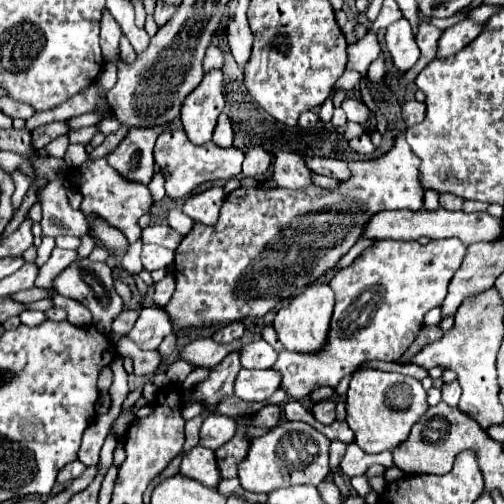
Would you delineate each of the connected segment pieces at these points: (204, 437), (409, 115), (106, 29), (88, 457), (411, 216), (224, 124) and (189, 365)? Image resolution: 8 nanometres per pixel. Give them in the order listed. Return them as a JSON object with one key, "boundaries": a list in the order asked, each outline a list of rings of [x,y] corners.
{"boundaries":[[[[210,414],[200,430],[200,444],[208,446],[210,450],[220,448],[228,440],[232,440],[236,434],[236,420],[222,416],[222,414]]],[[[410,100],[402,106],[402,118],[406,122],[406,126],[414,126],[418,122],[424,120],[424,104],[418,102],[418,100]]],[[[104,8],[102,12],[102,32],[100,32],[100,46],[102,46],[102,56],[106,60],[114,60],[118,54],[118,42],[122,36],[122,30],[118,26],[118,22],[112,18],[112,14]]],[[[104,414],[104,416],[96,416],[92,426],[88,426],[88,430],[82,436],[82,446],[78,450],[78,460],[82,464],[86,464],[86,466],[96,466],[98,464],[100,448],[104,444],[104,438],[108,436],[112,420],[114,418],[110,414]]],[[[438,208],[436,212],[428,210],[384,210],[370,218],[364,238],[376,238],[376,240],[418,240],[420,236],[428,236],[430,240],[442,240],[442,238],[460,238],[466,246],[474,242],[492,242],[492,238],[500,238],[500,218],[492,218],[486,212],[474,212],[466,214],[462,210],[450,212],[444,208]]],[[[220,114],[212,142],[214,142],[216,146],[220,146],[220,148],[230,148],[230,146],[232,146],[232,140],[234,140],[232,122],[230,122],[230,118],[228,118],[226,114]]],[[[178,360],[178,362],[174,362],[174,364],[170,364],[170,368],[168,368],[168,378],[172,380],[172,382],[184,382],[186,380],[186,376],[192,372],[192,370],[196,370],[198,366],[194,364],[194,362],[188,362],[188,360]]]]}

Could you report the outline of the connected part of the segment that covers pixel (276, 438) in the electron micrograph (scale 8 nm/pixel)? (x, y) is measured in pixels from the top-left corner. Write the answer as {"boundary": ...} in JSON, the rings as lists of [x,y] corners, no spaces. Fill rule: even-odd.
{"boundary":[[[282,420],[268,434],[258,436],[250,442],[244,462],[238,464],[238,480],[248,492],[272,492],[292,484],[312,484],[318,486],[330,476],[328,466],[328,446],[330,440],[306,422]]]}

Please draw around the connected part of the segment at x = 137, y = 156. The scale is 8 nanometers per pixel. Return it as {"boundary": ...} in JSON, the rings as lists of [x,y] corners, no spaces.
{"boundary":[[[154,126],[154,128],[132,128],[128,136],[120,142],[120,146],[108,154],[108,164],[124,178],[136,178],[136,182],[148,184],[154,174],[154,142],[158,134],[162,134],[166,126]]]}

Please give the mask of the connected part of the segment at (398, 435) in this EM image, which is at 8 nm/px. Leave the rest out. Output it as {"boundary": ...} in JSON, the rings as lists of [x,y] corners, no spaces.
{"boundary":[[[358,368],[350,378],[346,394],[346,422],[354,430],[354,442],[368,454],[394,450],[408,436],[410,428],[428,410],[426,390],[410,376],[398,372],[382,372],[374,368]]]}

